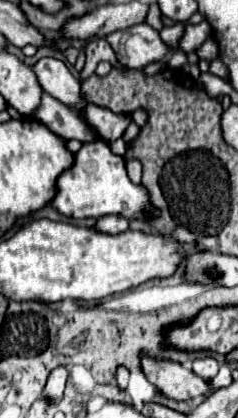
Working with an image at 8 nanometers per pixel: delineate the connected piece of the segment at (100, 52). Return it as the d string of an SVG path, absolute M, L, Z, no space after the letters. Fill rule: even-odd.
M91 39L91 41L85 45L83 51L85 51L87 61L85 61L85 67L83 67L83 71L81 71L81 81L95 73L95 67L97 67L99 61L109 61L113 67L121 67L121 65L117 63L117 59L115 59L113 49L109 47L109 43L107 43L105 39Z

